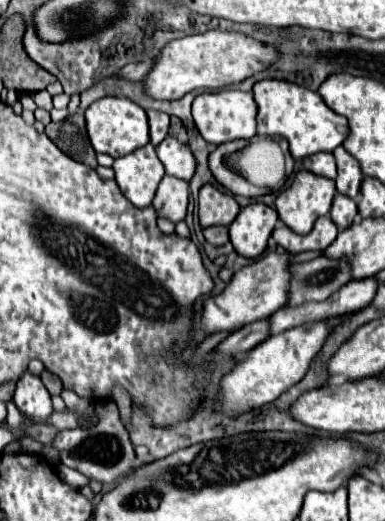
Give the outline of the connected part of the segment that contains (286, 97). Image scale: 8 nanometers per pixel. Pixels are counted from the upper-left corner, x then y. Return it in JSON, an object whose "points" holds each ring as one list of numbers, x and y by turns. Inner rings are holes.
{"points":[[264,79,254,85,254,101,258,105,258,133,280,135,290,143,294,159,304,159,320,151,334,151,348,137,348,121,334,113,318,93,290,81]]}

